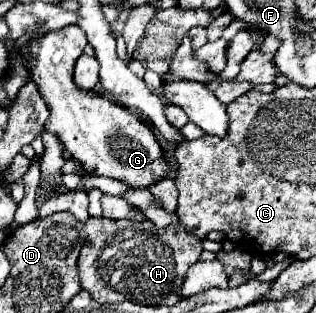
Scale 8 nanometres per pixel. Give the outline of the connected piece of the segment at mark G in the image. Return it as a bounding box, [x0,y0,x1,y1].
[21,26,169,188]

